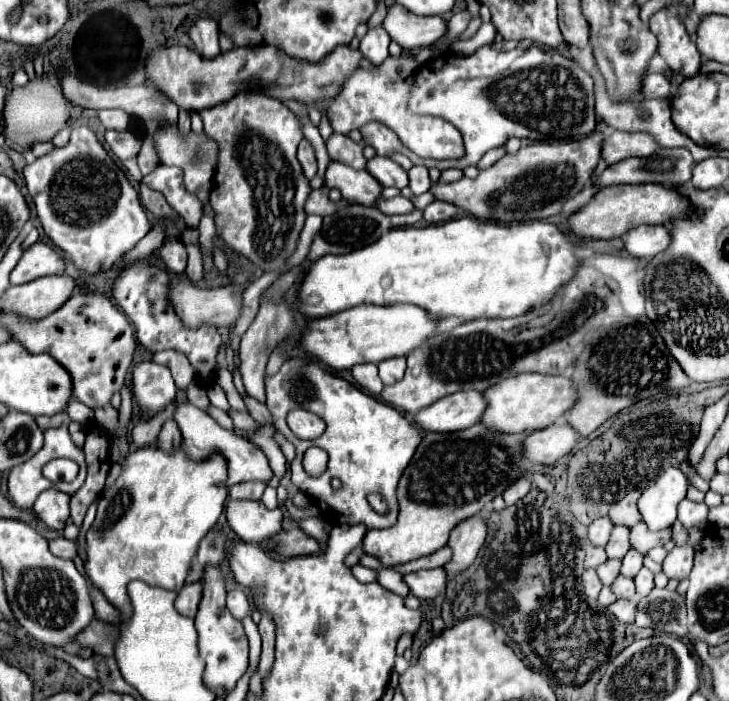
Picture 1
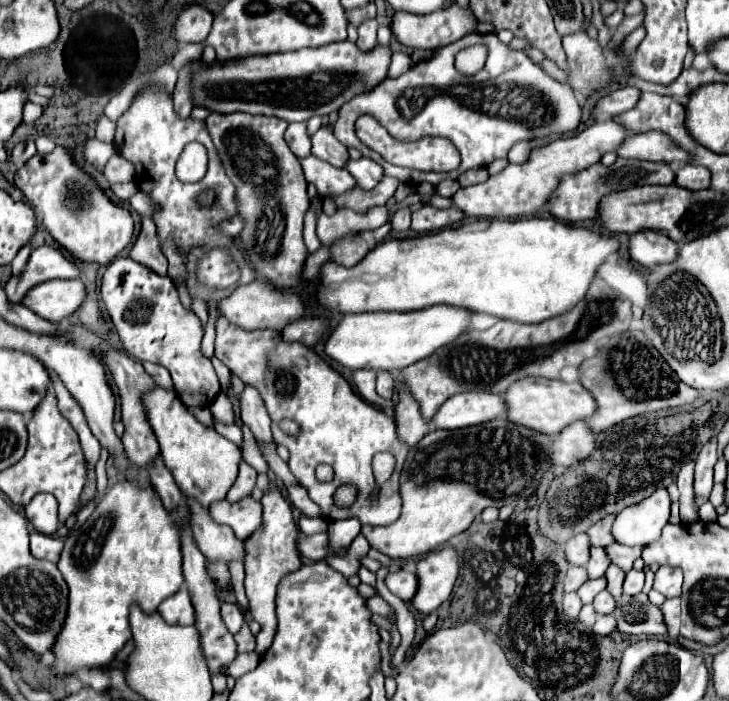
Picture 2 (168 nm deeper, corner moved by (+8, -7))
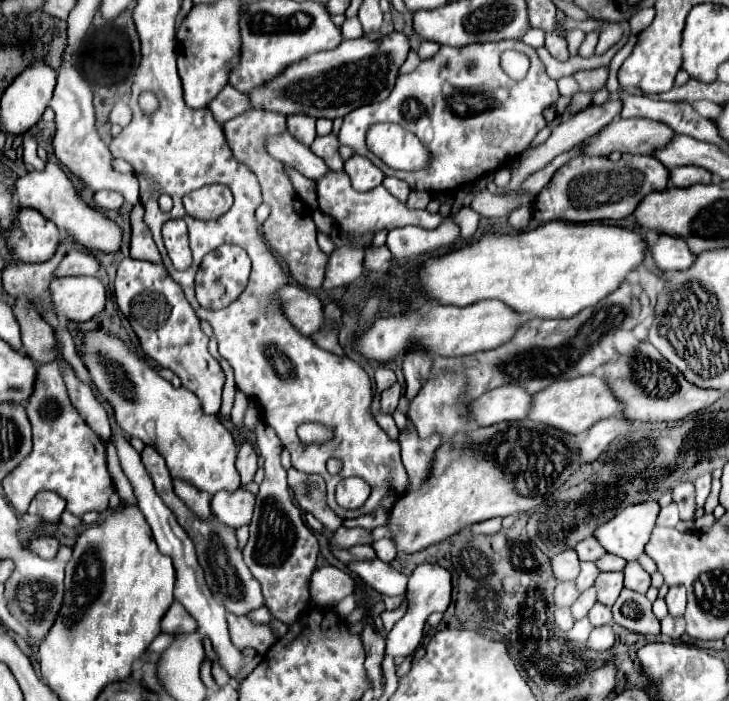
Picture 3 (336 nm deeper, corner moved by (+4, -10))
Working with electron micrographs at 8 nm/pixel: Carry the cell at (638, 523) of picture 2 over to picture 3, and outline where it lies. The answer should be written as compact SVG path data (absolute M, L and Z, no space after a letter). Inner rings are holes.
M655 501L629 505L611 521L597 527L595 537L607 553L623 557L625 561L637 559L655 527L657 513L659 505Z

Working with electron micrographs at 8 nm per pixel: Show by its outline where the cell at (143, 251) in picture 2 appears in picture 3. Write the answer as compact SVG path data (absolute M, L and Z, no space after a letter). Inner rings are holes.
M141 203L133 205L133 209L131 209L131 257L151 261L151 263L161 261L161 255L151 237L151 231L147 231L147 225L143 223L143 205Z

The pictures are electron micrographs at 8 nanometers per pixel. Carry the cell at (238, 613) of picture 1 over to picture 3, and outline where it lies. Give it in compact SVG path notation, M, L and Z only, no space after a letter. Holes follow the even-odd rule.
M227 615L229 631L231 631L231 641L235 641L235 647L245 649L253 647L259 651L259 655L265 655L271 645L267 645L267 637L271 637L269 629L265 625L257 625L249 621L247 617L237 617L237 615Z

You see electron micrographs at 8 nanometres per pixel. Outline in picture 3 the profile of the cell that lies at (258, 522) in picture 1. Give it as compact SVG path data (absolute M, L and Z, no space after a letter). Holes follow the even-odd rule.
M243 487L237 491L219 491L211 499L213 515L221 523L227 523L229 527L235 529L251 521L253 507L255 507L255 495Z

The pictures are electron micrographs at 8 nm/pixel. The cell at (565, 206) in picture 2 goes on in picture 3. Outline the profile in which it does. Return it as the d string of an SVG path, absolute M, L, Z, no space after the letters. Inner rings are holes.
M625 153L619 161L611 161L609 157L581 155L563 165L541 189L533 203L533 219L537 223L549 223L555 219L569 223L625 219L637 209L645 195L667 189L667 183L667 167L653 155Z

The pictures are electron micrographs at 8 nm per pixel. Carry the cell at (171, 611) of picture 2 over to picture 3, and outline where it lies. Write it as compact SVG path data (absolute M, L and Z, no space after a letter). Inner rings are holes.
M175 601L169 607L169 611L165 613L165 617L161 621L161 629L163 629L163 633L179 635L179 633L193 633L197 627L195 627L195 619L191 619L187 609Z

